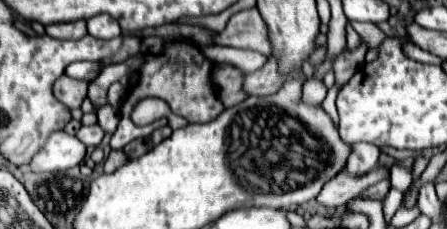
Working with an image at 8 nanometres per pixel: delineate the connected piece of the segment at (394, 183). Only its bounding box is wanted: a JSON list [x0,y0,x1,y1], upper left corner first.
[389,165,413,193]

